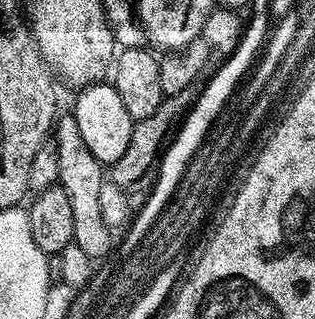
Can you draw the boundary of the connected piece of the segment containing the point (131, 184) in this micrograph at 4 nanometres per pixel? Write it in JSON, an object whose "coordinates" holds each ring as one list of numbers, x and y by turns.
{"coordinates":[[205,75,198,76,185,90,180,90,180,94,165,97,160,102,160,106,156,106,156,114,135,123,132,138,128,138,128,150,124,150,124,154,120,154,116,163,109,165,109,183,120,186,120,190,124,190,127,194,142,191,145,193,154,184,165,152,172,146,190,108,200,98,206,84,207,77]]}

